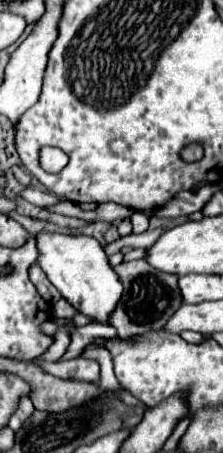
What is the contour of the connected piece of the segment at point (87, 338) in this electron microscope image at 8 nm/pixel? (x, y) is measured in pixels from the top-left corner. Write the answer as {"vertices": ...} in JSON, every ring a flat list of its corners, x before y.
{"vertices":[[87,324,77,328,73,334,71,334,71,344,69,344,69,350,63,354,65,358,73,358,73,356,79,356,81,350,93,342,95,338,99,336,105,336,105,338,113,338,117,336,115,328,111,324]]}

